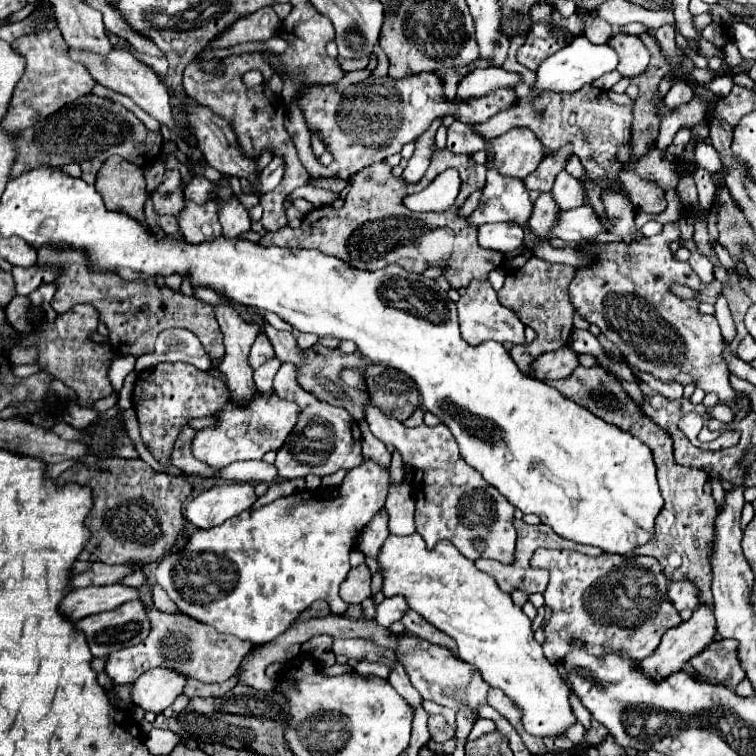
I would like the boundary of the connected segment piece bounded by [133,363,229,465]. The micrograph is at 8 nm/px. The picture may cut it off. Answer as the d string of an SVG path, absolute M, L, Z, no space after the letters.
M159 363L153 369L145 369L139 373L133 389L133 403L141 427L141 439L161 465L169 465L169 455L173 451L179 429L187 425L191 417L215 415L227 403L227 399L227 387L219 379L187 363Z

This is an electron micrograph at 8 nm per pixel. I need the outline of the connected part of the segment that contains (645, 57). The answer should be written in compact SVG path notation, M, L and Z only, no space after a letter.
M613 35L609 45L619 55L617 71L621 77L639 77L649 65L649 51L639 37L633 35Z

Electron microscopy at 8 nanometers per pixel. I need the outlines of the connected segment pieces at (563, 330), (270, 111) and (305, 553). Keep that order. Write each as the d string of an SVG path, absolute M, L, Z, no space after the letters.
M531 257L523 267L519 267L517 277L515 277L515 269L507 273L505 285L501 287L501 291L497 291L499 301L505 307L509 307L511 311L515 311L519 315L519 319L523 319L523 323L527 327L535 329L535 333L537 333L537 337L531 345L519 345L509 351L513 361L517 363L519 371L527 373L531 363L541 353L555 351L555 349L567 345L569 335L573 331L573 305L569 303L567 287L573 277L575 277L575 269L571 265L549 263L549 261L537 259L537 257Z
M241 53L241 55L229 55L221 61L221 67L207 73L201 69L201 63L195 59L193 63L187 65L185 73L183 73L183 87L187 91L187 95L191 99L197 99L199 105L209 107L215 115L223 117L229 121L229 125L233 127L235 135L237 135L237 143L241 147L241 151L247 157L259 157L263 151L271 151L273 155L283 155L285 161L285 175L283 181L279 183L279 187L267 195L261 197L261 205L263 205L263 217L261 217L261 225L267 231L277 231L281 227L287 227L287 217L285 217L285 207L283 201L287 195L291 195L295 189L306 185L310 182L307 169L301 165L295 145L289 137L289 133L283 127L283 119L285 119L285 103L267 87L267 83L259 85L259 87L245 87L245 83L241 81L243 75L251 69L259 69L263 73L265 79L269 79L275 71L273 67L265 61L263 53Z
M363 459L363 463L351 471L347 471L343 483L339 489L321 489L317 491L317 495L313 496L313 491L299 491L299 493L293 493L289 497L281 497L281 499L275 499L273 503L269 505L263 505L259 509L251 509L251 511L243 511L241 515L233 517L233 519L227 519L225 523L217 525L217 527L211 527L211 529L197 529L195 533L189 535L185 547L179 551L179 553L169 553L165 555L157 567L155 567L155 579L157 583L167 591L167 595L171 597L171 601L187 615L191 615L193 619L205 623L205 625L211 625L215 627L219 633L229 633L229 635L235 635L239 639L245 639L245 641L251 641L253 645L263 645L263 643L269 643L273 641L277 635L285 633L291 623L317 599L323 599L331 605L331 613L335 615L343 615L347 611L347 603L339 597L339 585L345 581L351 565L349 565L349 553L351 549L355 547L355 541L357 541L357 535L361 533L361 529L373 519L373 515L385 505L385 499L387 499L387 491L389 491L389 473L379 467L375 461L371 459Z

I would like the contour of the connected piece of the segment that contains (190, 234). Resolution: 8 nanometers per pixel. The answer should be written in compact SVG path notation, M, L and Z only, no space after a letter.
M185 201L185 209L179 217L179 227L189 243L203 243L217 239L221 235L221 223L217 219L217 205L211 201L207 205L197 205Z

